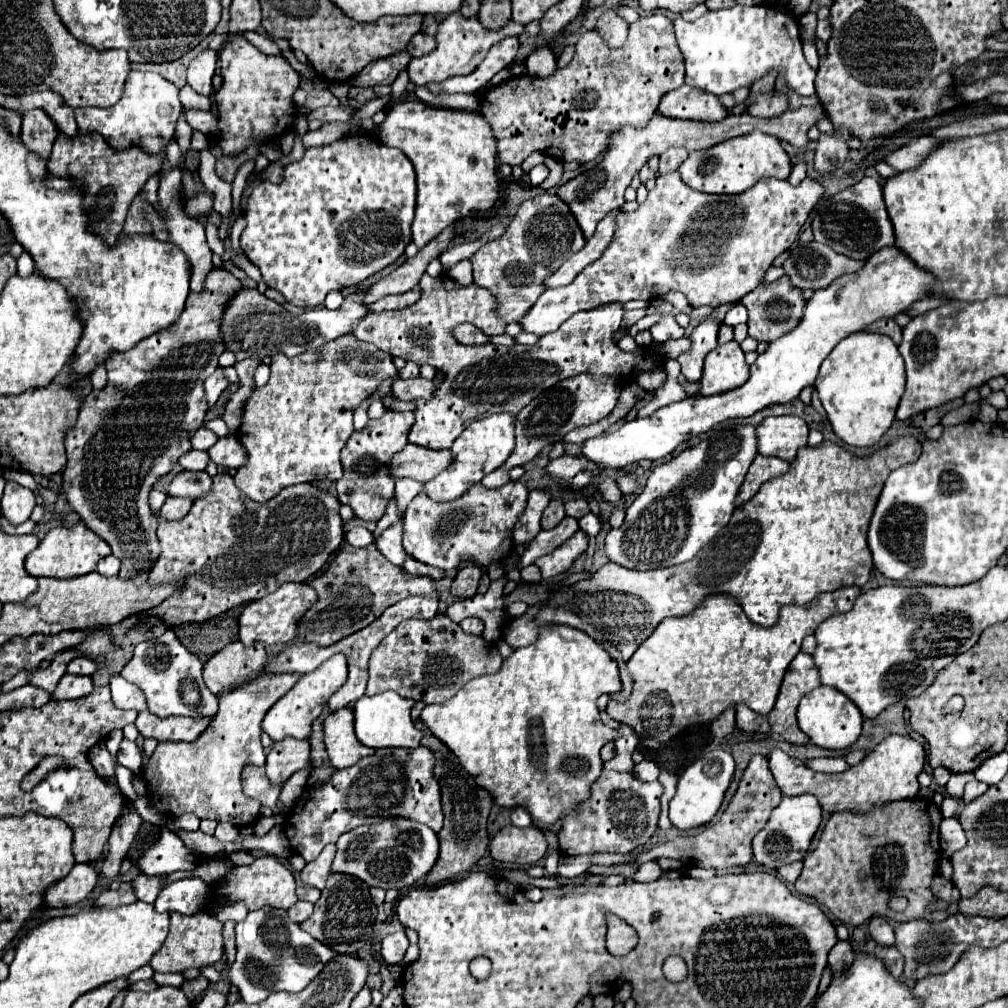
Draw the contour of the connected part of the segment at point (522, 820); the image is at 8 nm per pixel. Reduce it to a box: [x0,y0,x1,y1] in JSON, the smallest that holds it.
[511,807,531,827]

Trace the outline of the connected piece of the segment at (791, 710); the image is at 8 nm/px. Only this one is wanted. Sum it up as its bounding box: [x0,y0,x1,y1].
[735,653,821,745]

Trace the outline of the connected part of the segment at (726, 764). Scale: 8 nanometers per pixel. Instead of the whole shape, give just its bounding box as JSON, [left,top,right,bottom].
[669,748,735,831]

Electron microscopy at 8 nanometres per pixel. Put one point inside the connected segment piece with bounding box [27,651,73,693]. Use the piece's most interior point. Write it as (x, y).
(46, 679)

